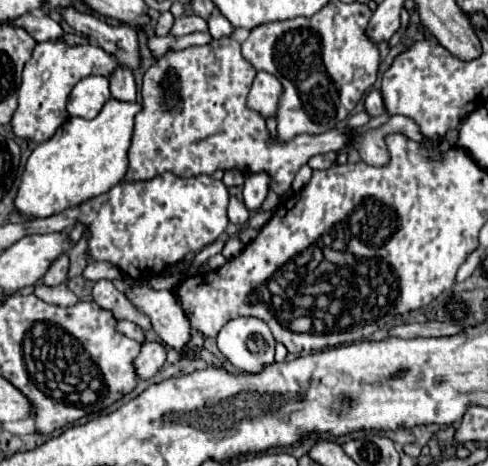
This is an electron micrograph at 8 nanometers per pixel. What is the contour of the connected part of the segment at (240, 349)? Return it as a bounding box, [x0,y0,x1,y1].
[217,317,275,373]

